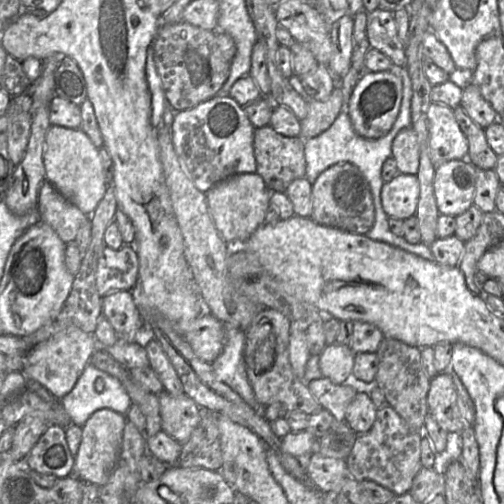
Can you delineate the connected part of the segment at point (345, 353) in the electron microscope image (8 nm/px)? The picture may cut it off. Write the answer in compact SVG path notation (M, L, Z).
M327 344L320 354L319 367L322 376L334 384L352 381L355 353L349 345Z

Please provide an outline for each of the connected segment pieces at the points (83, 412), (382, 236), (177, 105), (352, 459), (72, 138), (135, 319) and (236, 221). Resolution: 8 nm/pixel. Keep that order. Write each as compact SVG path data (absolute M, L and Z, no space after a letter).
M90 363L70 393L60 403L73 425L82 427L100 409L110 409L126 415L132 405L122 383Z
M392 67L392 70L389 70L397 74L402 79L403 90L402 90L402 101L397 116L396 121L394 122L390 131L383 137L378 139L367 139L358 135L351 123L348 112L340 112L339 116L336 118L334 123L326 131L320 135L305 140L305 159L306 159L306 174L305 179L309 181L312 185L318 178L318 176L331 167L340 162L348 162L355 165L361 173L366 178L373 197L374 209L375 209L375 220L371 229L366 233L366 236L372 240L385 242L392 246L401 248L407 252L418 255L426 260L434 260L434 256L431 253L428 246L417 243L410 244L403 237L394 235L389 230L388 225L388 215L385 213L382 207L381 201L381 189L384 184L381 171L383 163L386 159L391 156L392 153L392 143L397 134L404 128L411 126L411 97L412 97L412 86L411 80L408 75L408 72L405 67Z
M162 21L160 22L160 27L154 38L154 60L166 99L174 112L189 110L216 96L227 81L230 74L231 61L227 61L213 43L216 32L219 32L219 30L205 30L185 21L175 24L162 24Z
M385 404L377 410L372 427L366 433L357 436L355 444L346 459L348 475L358 482L363 480L373 481L389 489L395 495L409 493L415 475L422 468L420 453L423 434L423 432L411 430L397 412L390 405Z
M51 125L47 131L43 150L46 180L70 203L90 216L103 199L108 182L98 149L80 128L72 129Z
M116 291L102 297L102 315L111 323L119 337L143 346L150 341L152 329L143 329L144 320L131 291Z
M255 172L231 176L205 193L213 223L229 245L242 244L265 223L271 192L262 177Z

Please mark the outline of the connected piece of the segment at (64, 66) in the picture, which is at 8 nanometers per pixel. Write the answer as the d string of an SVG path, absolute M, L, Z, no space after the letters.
M62 56L55 71L55 95L80 106L87 99L84 76L77 63Z

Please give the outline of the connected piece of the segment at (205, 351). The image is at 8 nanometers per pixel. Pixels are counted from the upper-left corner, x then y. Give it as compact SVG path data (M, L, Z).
M205 313L190 324L185 340L201 360L212 363L221 353L225 340L225 324L210 313Z

